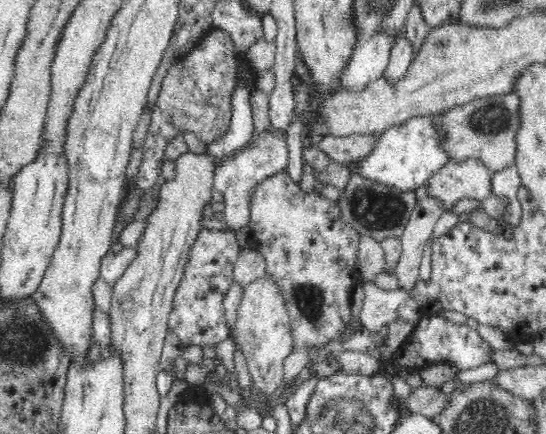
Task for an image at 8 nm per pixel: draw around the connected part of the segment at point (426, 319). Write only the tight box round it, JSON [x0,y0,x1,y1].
[390,313,493,373]

